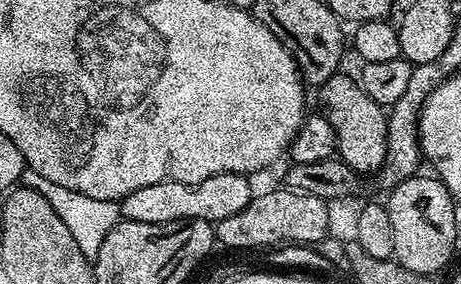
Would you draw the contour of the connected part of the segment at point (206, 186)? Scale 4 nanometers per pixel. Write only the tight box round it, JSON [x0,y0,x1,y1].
[120,173,252,223]

